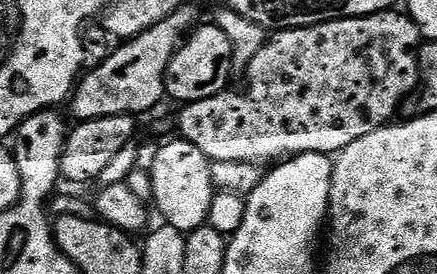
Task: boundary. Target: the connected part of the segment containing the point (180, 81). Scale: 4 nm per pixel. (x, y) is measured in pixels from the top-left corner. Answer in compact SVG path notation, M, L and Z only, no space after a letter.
M215 23L202 24L188 33L164 75L165 93L171 99L173 96L180 100L181 105L193 104L202 98L210 98L225 91L229 87L228 79L234 73L234 50L230 38Z

